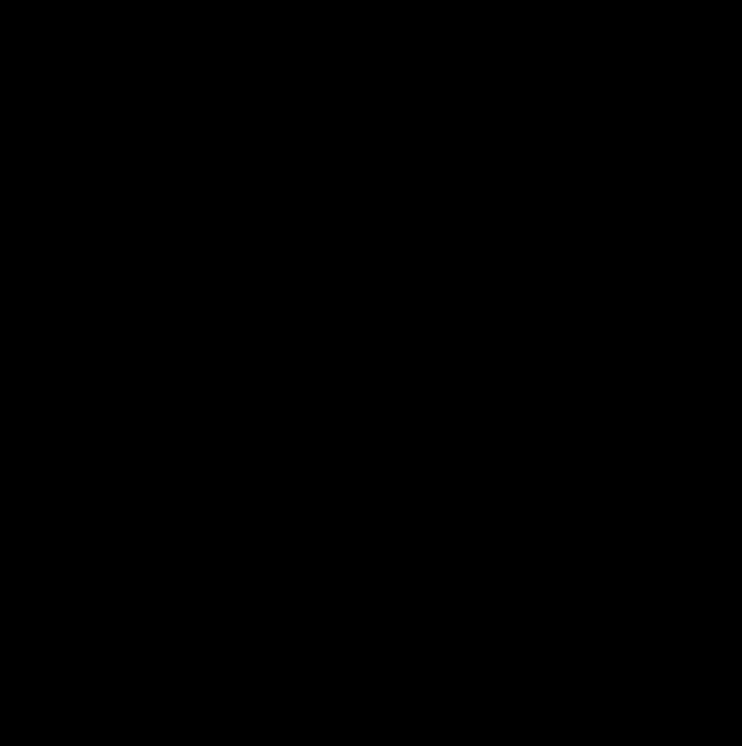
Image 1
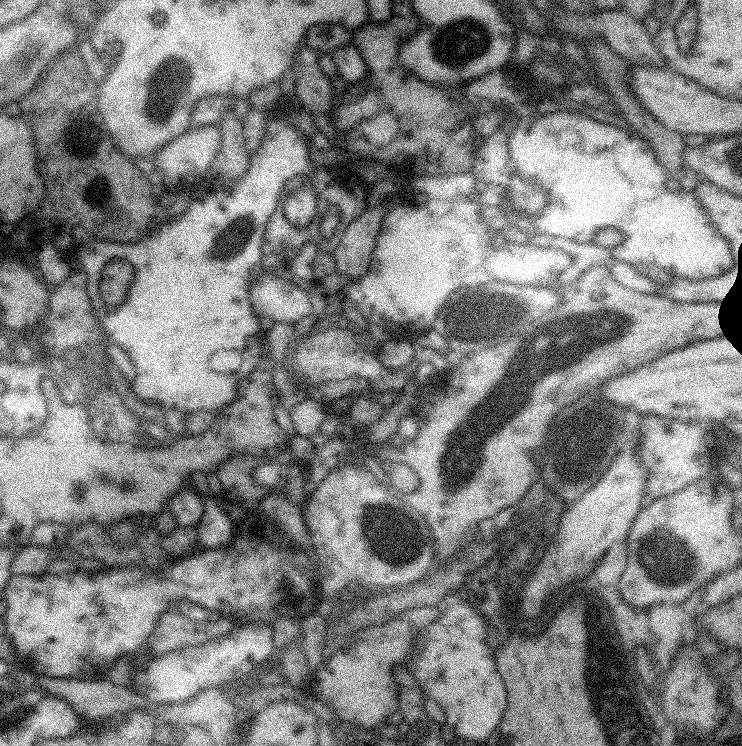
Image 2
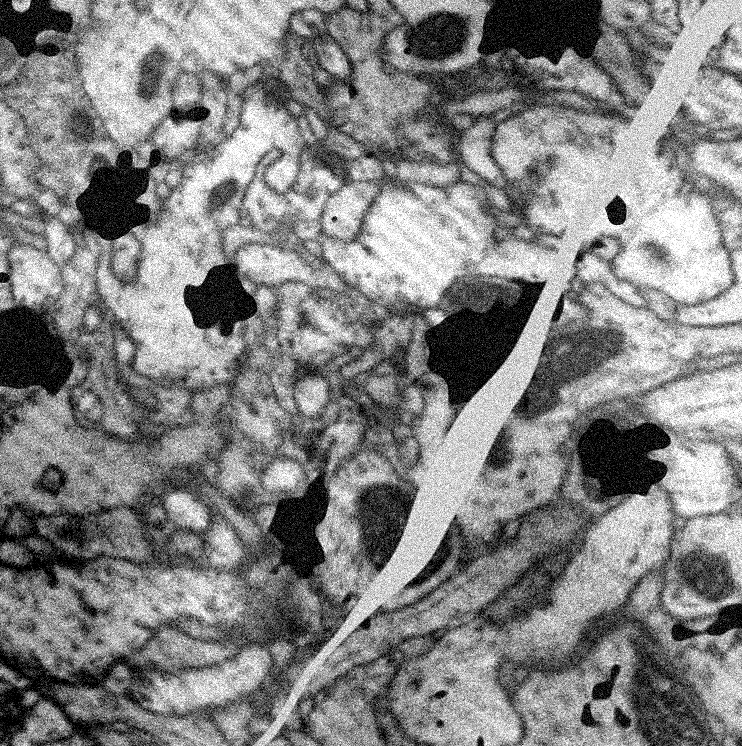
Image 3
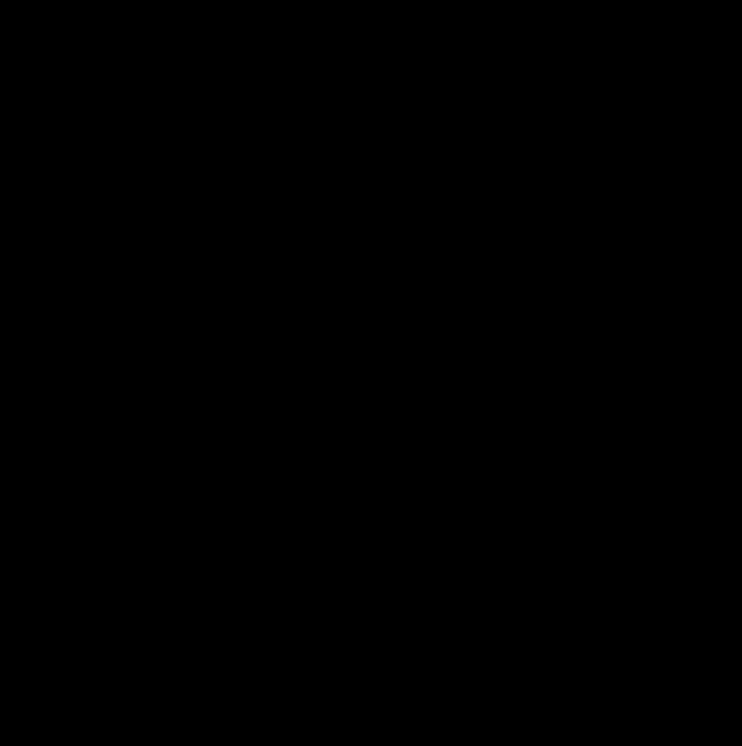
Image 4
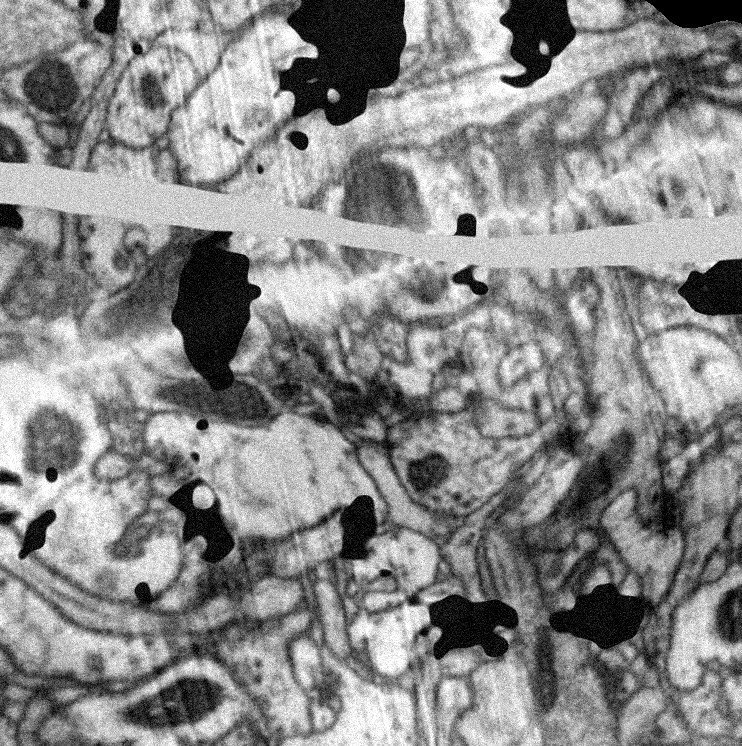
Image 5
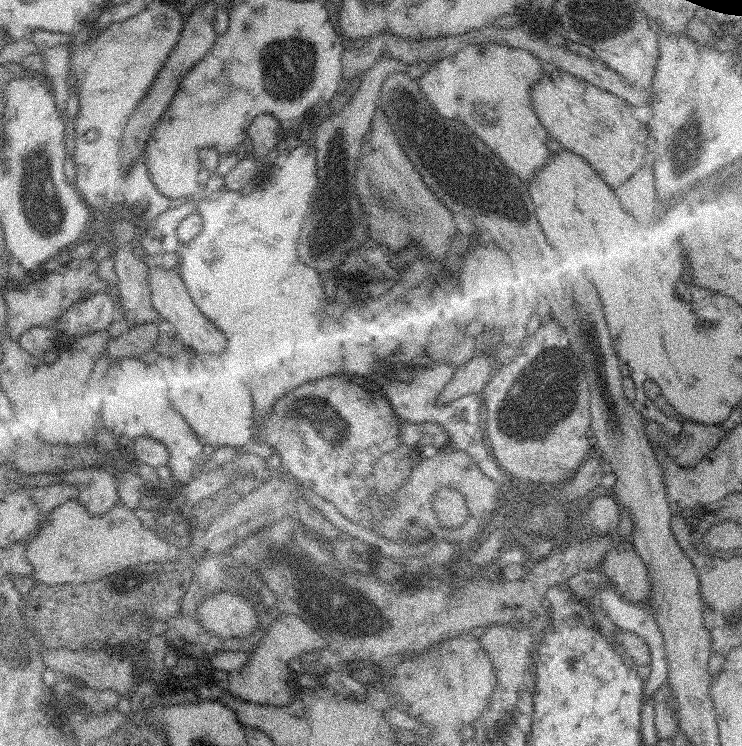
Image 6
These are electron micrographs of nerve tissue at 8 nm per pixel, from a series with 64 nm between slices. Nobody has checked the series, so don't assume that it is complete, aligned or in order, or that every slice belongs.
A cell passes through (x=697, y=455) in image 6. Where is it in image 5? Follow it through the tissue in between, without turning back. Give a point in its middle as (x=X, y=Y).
(x=443, y=30)

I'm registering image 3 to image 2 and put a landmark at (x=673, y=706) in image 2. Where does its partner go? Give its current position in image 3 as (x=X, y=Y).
(x=733, y=710)

